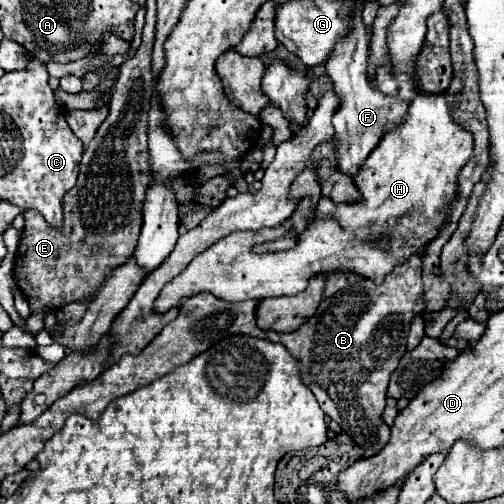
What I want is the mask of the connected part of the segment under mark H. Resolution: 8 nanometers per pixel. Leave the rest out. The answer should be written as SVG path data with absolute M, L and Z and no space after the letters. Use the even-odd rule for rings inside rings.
M418 92L418 96L416 96L416 98L414 98L414 100L410 102L410 106L408 106L408 112L406 112L406 118L404 118L404 120L402 120L402 122L400 122L400 124L398 124L396 128L392 128L392 130L388 130L388 132L386 132L386 134L382 136L382 140L378 142L378 146L376 146L376 148L374 148L374 150L370 152L370 156L368 156L368 158L366 158L366 162L362 164L362 168L360 168L360 174L358 174L358 176L354 178L354 182L356 182L356 186L360 188L360 194L362 194L362 202L360 202L360 204L334 204L332 200L328 200L328 198L324 198L324 196L322 196L322 198L320 198L320 202L318 202L318 206L316 206L316 212L312 212L312 214L310 214L310 210L308 210L308 202L304 200L304 202L302 202L302 210L300 210L300 206L298 206L298 208L296 208L296 212L294 212L294 214L290 216L290 220L286 220L286 222L284 222L284 224L282 224L280 228L272 228L272 230L270 230L270 228L266 228L266 230L260 230L260 232L236 232L236 234L232 234L232 236L226 236L224 240L220 240L220 242L216 242L216 244L214 244L212 248L208 248L208 250L204 250L202 254L198 254L198 256L196 256L196 258L194 258L194 260L192 260L192 262L188 264L188 268L186 268L186 270L184 270L184 272L182 272L180 276L176 276L176 280L172 280L172 282L170 282L170 284L168 284L168 286L166 286L166 288L164 288L162 292L160 292L160 296L158 296L158 300L156 300L156 312L166 312L166 310L170 310L172 306L180 306L180 304L182 304L182 298L190 298L190 296L194 296L194 294L198 294L198 292L212 292L214 296L218 296L218 298L222 298L222 300L228 300L228 302L240 302L240 300L252 300L252 298L256 298L256 300L260 300L260 298L272 298L272 296L292 296L292 294L298 294L298 292L302 292L302 290L304 290L304 288L308 286L308 278L310 278L310 276L314 276L314 274L328 274L328 272L334 272L334 270L344 270L344 268L348 268L348 270L352 270L352 272L358 272L358 274L362 274L362 276L366 276L366 278L370 278L370 280L374 280L376 284L380 284L380 282L384 280L384 276L386 276L386 272L390 272L390 270L392 270L392 268L394 268L394 266L396 266L398 262L404 262L404 260L406 260L408 256L410 256L410 252L412 252L412 250L420 254L420 252L422 252L422 248L424 248L424 244L426 244L428 240L432 240L432 238L436 236L436 232L438 232L438 228L440 228L440 226L444 224L444 220L446 220L446 214L444 214L444 212L446 212L446 210L444 210L446 206L444 206L444 204L450 204L450 202L452 202L452 200L456 198L456 176L458 176L458 172L460 172L460 168L462 168L462 166L464 166L464 164L466 164L466 162L468 162L468 160L472 158L472 140L474 140L474 136L472 136L472 132L468 132L468 130L466 130L464 126L460 126L460 124L458 124L458 122L454 120L454 116L452 116L452 106L448 104L448 98L450 98L450 96L448 96L448 92L440 92L440 94L426 94L426 92ZM410 214L416 214L416 216L418 216L418 220L400 220L400 218L404 218L404 216L410 216ZM290 224L294 224L294 226L296 226L296 232L300 232L300 230L302 230L302 232L298 234L298 236L300 236L300 240L298 240L298 244L296 244L296 248L292 248L292 250L284 250L284 252L272 252L272 254L254 254L254 252L250 250L250 248L252 248L254 244L260 244L260 242L266 242L266 240L274 240L276 236L282 236L282 232L284 232L284 230L286 230L286 228L288 228ZM384 234L388 234L388 236L390 236L390 242L392 242L392 248L390 248L390 252L382 252L380 248L376 248L376 246L372 246L372 244L368 244L368 242L370 242L372 238L378 238L378 236L384 236Z

